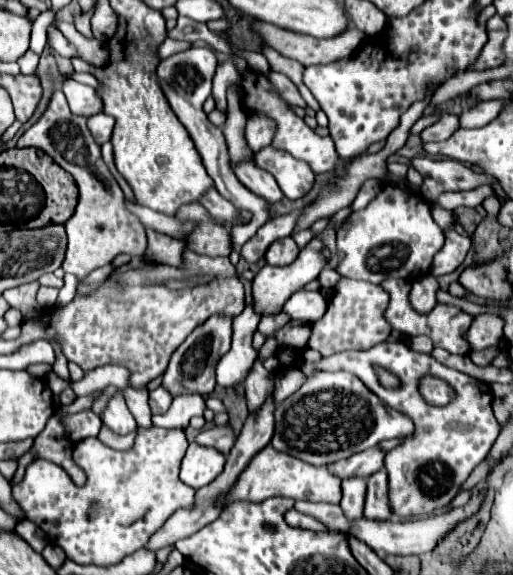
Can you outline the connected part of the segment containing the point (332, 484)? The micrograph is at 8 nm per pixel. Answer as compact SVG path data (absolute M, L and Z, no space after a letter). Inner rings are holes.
M268 445L262 451L258 451L258 455L254 455L254 459L250 459L246 469L238 475L238 481L230 487L230 491L226 491L226 495L220 497L218 503L222 503L222 507L228 507L230 503L240 501L240 499L250 501L250 503L260 503L262 499L270 499L270 497L278 497L278 495L290 497L294 501L302 499L302 501L340 503L342 489L340 489L340 479L334 479L334 475L330 475L324 467L314 467L314 465L302 463L300 459L274 451L274 447Z

